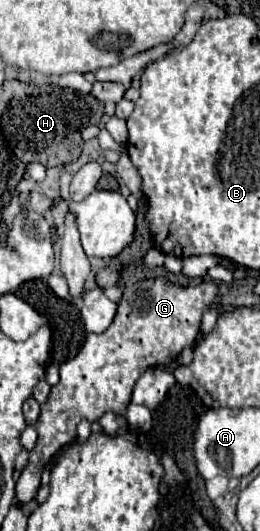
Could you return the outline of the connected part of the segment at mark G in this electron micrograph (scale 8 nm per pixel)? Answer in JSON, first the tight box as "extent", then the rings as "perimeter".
{"extent":[16,277,218,509],"perimeter":[[[166,277],[138,281],[126,289],[118,303],[114,323],[100,335],[88,335],[80,353],[60,365],[60,383],[52,387],[48,399],[40,405],[40,417],[36,421],[38,443],[30,451],[30,461],[16,481],[16,501],[22,501],[22,509],[28,509],[36,499],[42,471],[58,451],[76,441],[76,427],[82,419],[98,421],[106,411],[124,415],[138,377],[148,367],[174,363],[182,349],[196,343],[202,313],[216,295],[218,287],[212,281],[176,287]]]}

